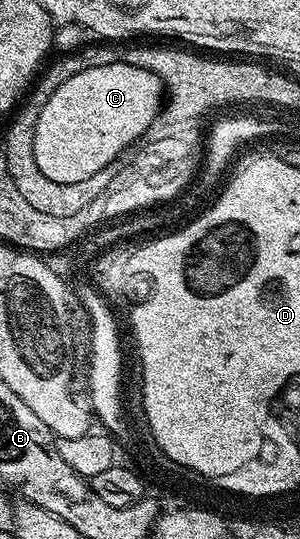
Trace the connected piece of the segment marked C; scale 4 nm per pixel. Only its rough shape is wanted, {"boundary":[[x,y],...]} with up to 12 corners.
{"boundary":[[124,63],[66,78],[34,157],[82,182],[144,134],[165,85]]}

